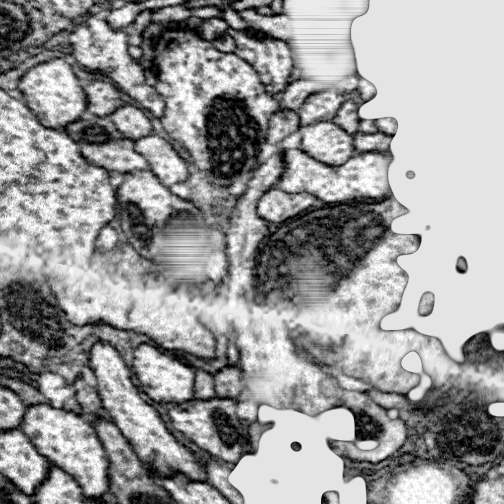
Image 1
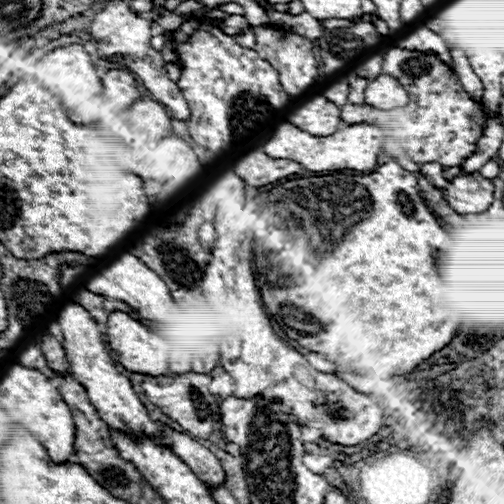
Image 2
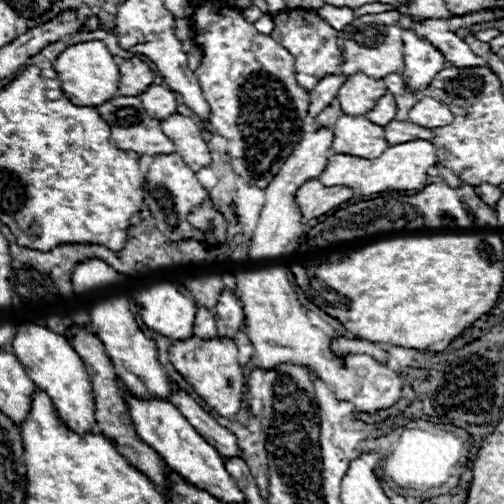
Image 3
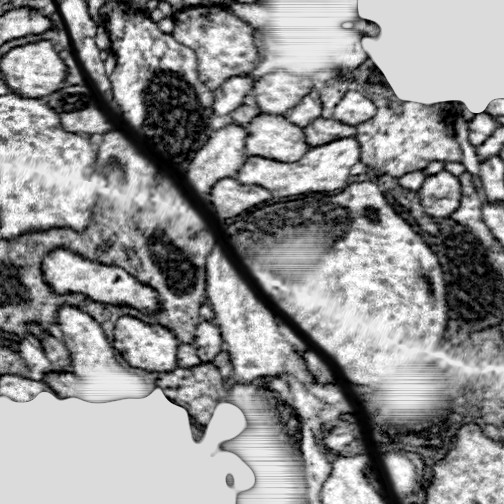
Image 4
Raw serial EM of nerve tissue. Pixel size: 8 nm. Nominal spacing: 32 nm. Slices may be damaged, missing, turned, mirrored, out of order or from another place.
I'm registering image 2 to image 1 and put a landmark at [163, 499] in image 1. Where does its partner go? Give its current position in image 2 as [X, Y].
[132, 472]

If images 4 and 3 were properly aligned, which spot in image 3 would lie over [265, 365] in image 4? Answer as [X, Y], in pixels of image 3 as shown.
[288, 347]

